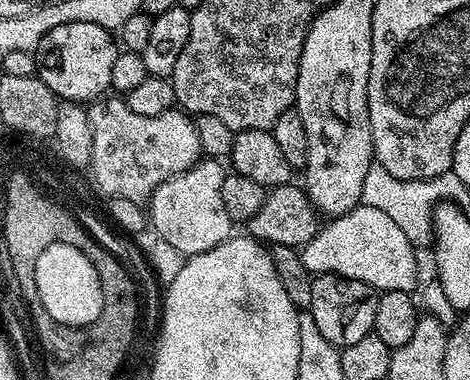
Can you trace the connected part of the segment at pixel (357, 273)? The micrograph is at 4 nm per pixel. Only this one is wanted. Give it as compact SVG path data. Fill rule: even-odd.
M361 205L344 215L329 218L317 231L316 236L304 244L300 251L300 260L313 277L341 275L347 279L362 281L377 293L385 291L412 293L421 282L416 253L417 248L402 233L402 229L393 219L386 217L379 209Z

